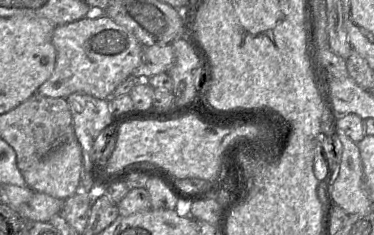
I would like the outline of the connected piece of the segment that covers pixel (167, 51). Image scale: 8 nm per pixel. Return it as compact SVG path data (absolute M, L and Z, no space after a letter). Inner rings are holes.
M172 44L143 46L142 61L132 72L132 78L145 80L151 76L168 72L175 63Z

